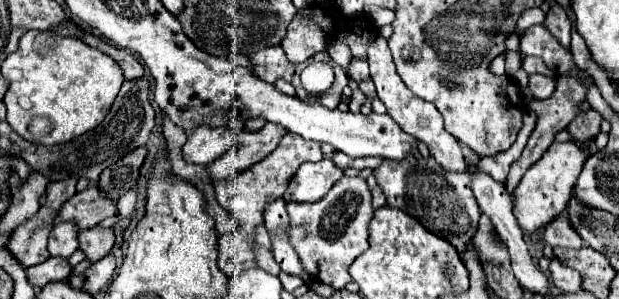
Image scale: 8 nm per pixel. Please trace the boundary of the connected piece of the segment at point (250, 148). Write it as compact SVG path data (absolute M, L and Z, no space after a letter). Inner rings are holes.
M270 122L258 134L238 134L238 146L234 146L234 150L228 150L222 158L218 158L218 162L212 162L208 166L212 180L230 178L230 174L238 174L238 170L246 170L246 166L262 160L282 142L284 134L286 130L282 130L282 126L270 126Z

